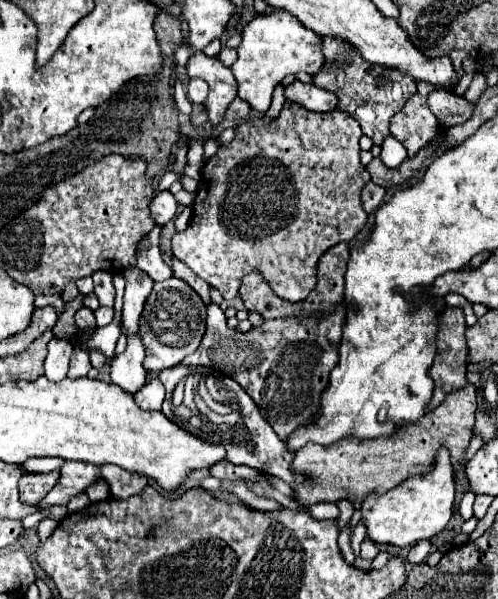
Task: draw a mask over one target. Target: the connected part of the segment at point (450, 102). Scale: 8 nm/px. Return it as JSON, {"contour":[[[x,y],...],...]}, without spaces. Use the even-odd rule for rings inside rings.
{"contour":[[[444,89],[432,91],[428,97],[428,105],[430,111],[436,115],[436,119],[446,127],[454,127],[458,123],[468,121],[474,111],[474,103],[466,101],[464,97],[452,95],[450,91]]]}

